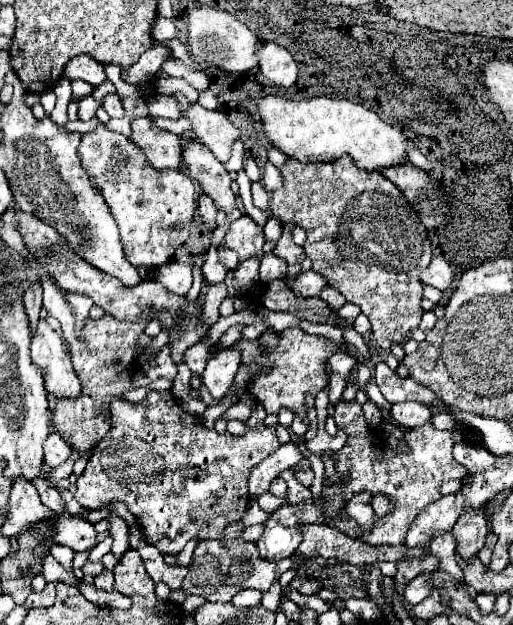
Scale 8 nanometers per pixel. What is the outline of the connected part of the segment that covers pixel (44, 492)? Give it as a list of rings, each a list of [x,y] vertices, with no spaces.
[[[36,479],[34,485],[36,485],[36,491],[38,491],[42,503],[44,503],[48,509],[52,509],[54,513],[64,513],[64,511],[66,511],[64,499],[60,497],[60,493],[58,493],[54,487],[50,487],[50,485],[46,483],[46,479]]]

